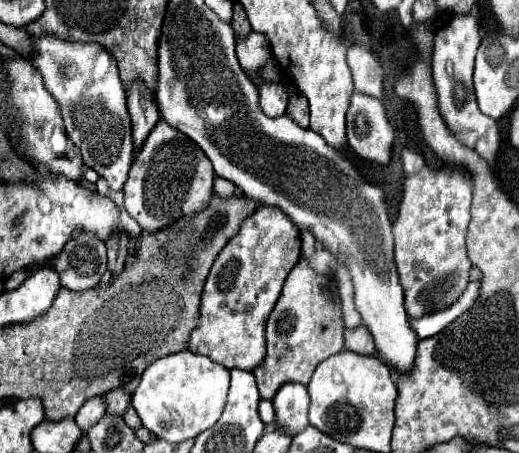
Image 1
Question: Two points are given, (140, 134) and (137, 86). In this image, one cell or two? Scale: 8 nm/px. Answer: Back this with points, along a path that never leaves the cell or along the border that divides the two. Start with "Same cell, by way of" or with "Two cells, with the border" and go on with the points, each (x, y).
Same cell, by way of (136, 107)

